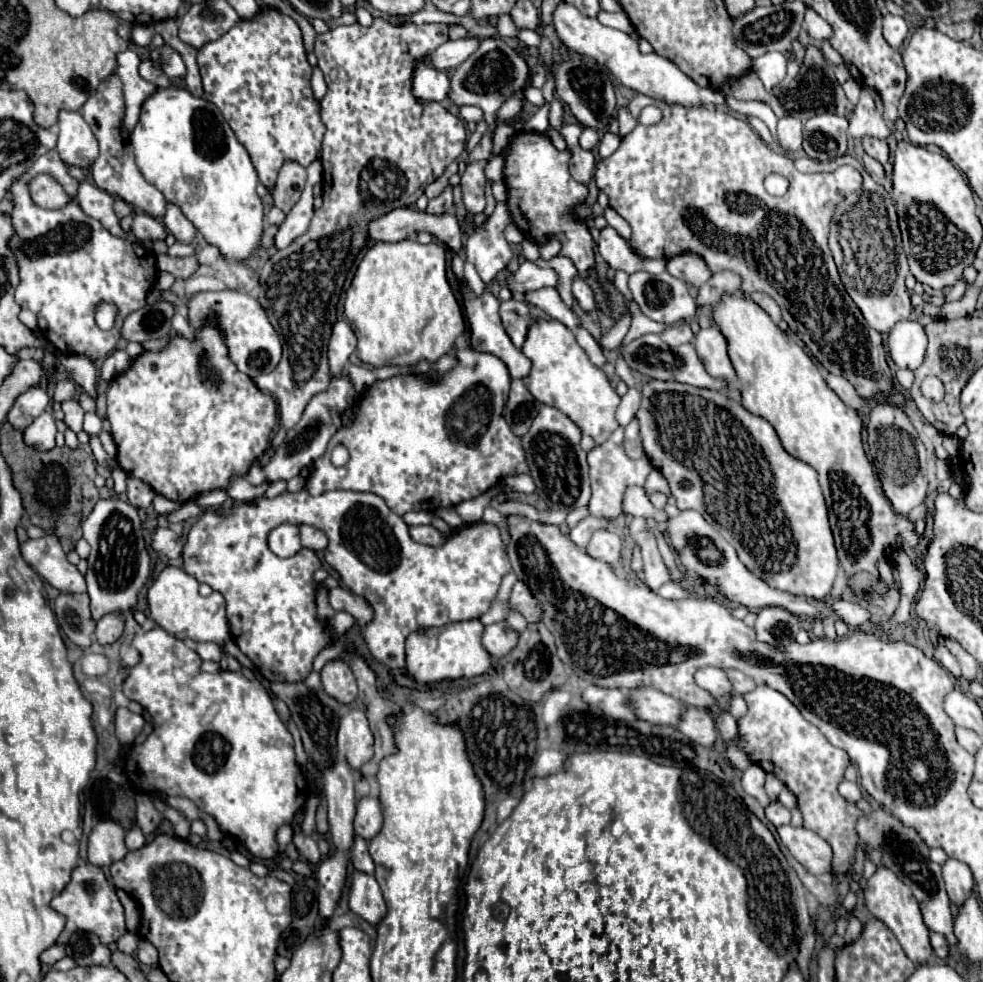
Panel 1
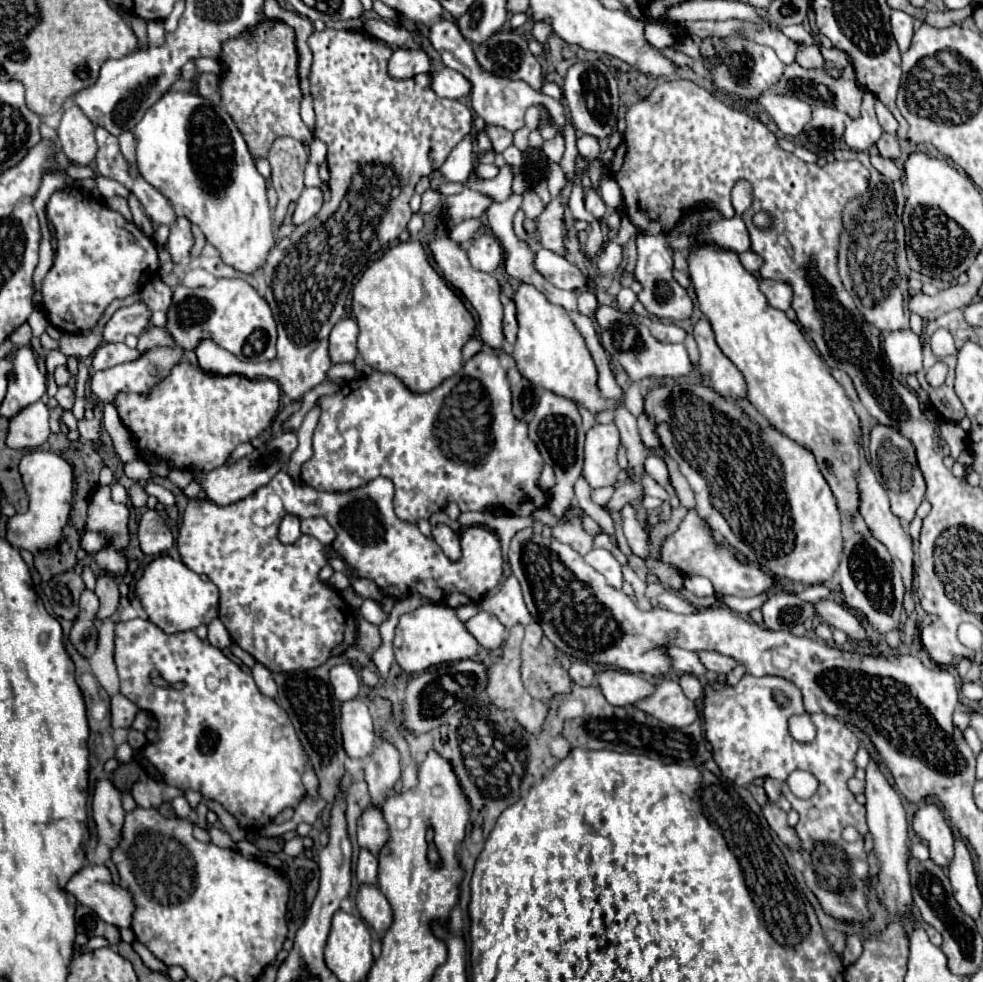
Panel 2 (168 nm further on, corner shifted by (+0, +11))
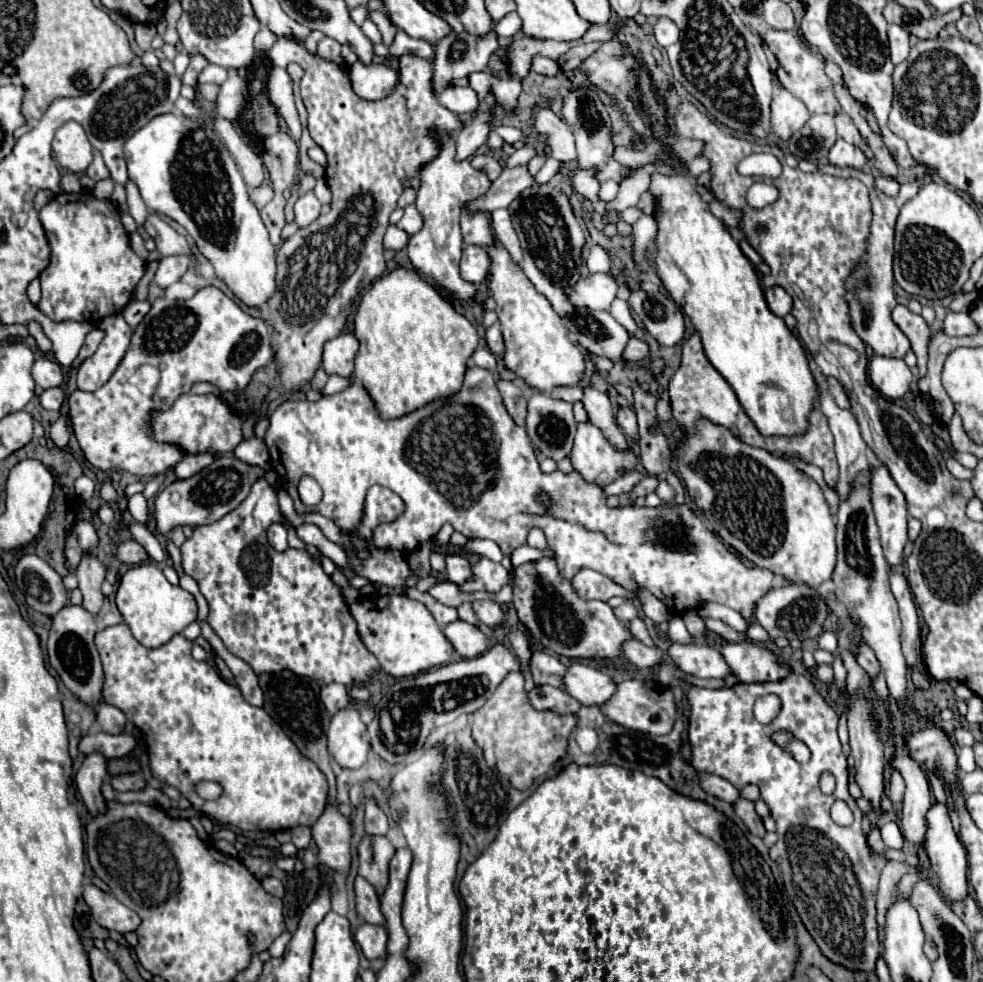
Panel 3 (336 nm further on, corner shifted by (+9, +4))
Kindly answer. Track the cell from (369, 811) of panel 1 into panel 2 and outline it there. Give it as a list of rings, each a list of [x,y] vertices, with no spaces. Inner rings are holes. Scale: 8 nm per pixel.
[[[367,808],[363,816],[359,818],[359,828],[357,828],[357,838],[359,846],[365,850],[371,850],[371,854],[379,856],[381,848],[389,842],[389,828],[383,820],[381,810],[377,808]]]

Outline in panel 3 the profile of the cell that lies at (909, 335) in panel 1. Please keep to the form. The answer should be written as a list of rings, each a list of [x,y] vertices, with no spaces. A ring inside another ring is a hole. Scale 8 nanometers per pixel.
[[[874,355],[870,361],[870,381],[884,397],[900,399],[910,389],[912,373],[904,359]]]

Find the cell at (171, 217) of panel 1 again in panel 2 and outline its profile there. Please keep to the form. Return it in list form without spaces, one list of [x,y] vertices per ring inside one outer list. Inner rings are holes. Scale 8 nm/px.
[[[177,218],[177,222],[171,226],[171,236],[165,246],[173,258],[173,264],[179,264],[183,258],[189,256],[193,248],[193,234],[187,218]]]

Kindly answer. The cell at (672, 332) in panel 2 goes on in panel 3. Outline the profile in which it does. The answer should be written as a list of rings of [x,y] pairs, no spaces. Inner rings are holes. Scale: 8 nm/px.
[[[632,337],[628,341],[628,347],[626,347],[626,357],[630,357],[632,361],[640,361],[644,357],[650,355],[650,345],[644,341],[644,339],[638,339],[638,337]]]

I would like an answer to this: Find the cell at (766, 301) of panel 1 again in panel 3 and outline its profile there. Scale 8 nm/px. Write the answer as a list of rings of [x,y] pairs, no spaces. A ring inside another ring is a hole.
[[[780,286],[764,289],[764,297],[770,311],[778,317],[784,317],[792,309],[792,297]]]

